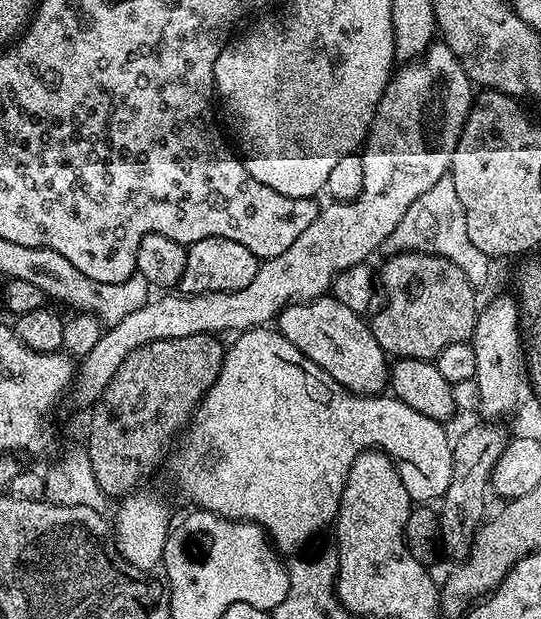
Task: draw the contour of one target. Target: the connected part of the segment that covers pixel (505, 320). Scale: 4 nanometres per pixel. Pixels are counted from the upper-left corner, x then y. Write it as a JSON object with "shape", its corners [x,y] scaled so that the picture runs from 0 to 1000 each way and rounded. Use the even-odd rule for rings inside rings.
{"shape":[[[948,475],[921,477],[906,491],[884,504],[876,527],[876,569],[880,570],[880,603],[887,628],[884,664],[900,679],[926,679],[926,670],[941,672],[956,654],[956,637],[969,620],[969,535],[957,530],[961,498]]]}

